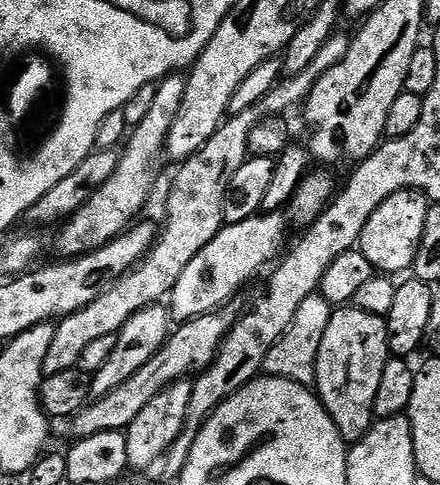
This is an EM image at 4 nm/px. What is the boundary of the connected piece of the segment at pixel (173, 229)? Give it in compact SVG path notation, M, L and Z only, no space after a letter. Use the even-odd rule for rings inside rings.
M332 35L306 69L300 74L280 80L274 89L270 89L263 96L259 104L228 116L213 135L213 139L209 139L209 143L205 143L199 153L194 153L176 168L179 170L175 173L175 182L172 183L171 194L167 197L167 226L161 229L150 252L130 273L107 286L93 303L89 303L81 311L70 313L55 325L53 343L49 343L49 355L45 355L44 374L57 375L57 371L76 368L89 343L110 333L118 333L130 317L137 315L137 311L160 304L171 294L177 279L181 279L181 271L185 271L185 267L193 263L193 255L206 247L224 226L225 191L229 187L229 179L233 179L233 171L237 171L237 167L241 167L241 163L249 156L249 131L264 115L282 115L287 107L306 102L311 88L315 86L315 80L325 75L329 67L338 65L341 59L345 59L349 41L346 36L339 36Z

